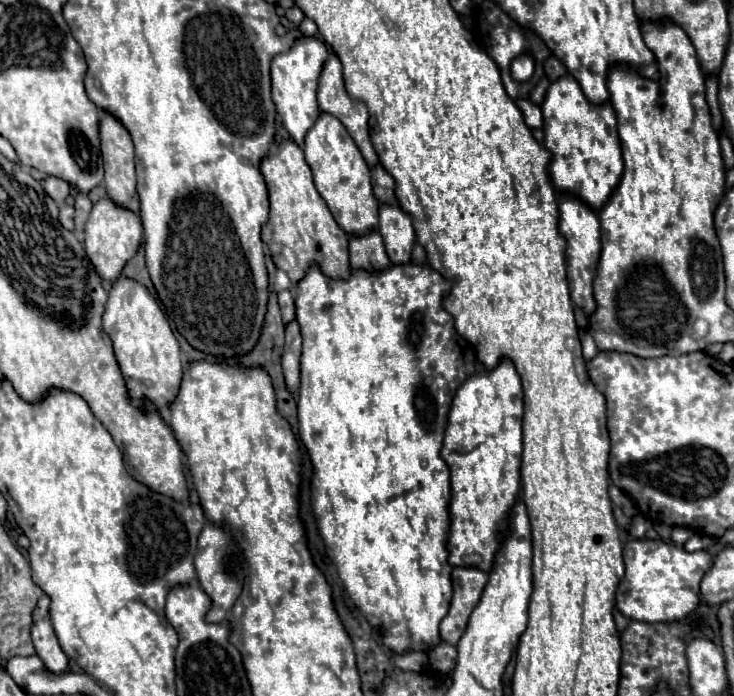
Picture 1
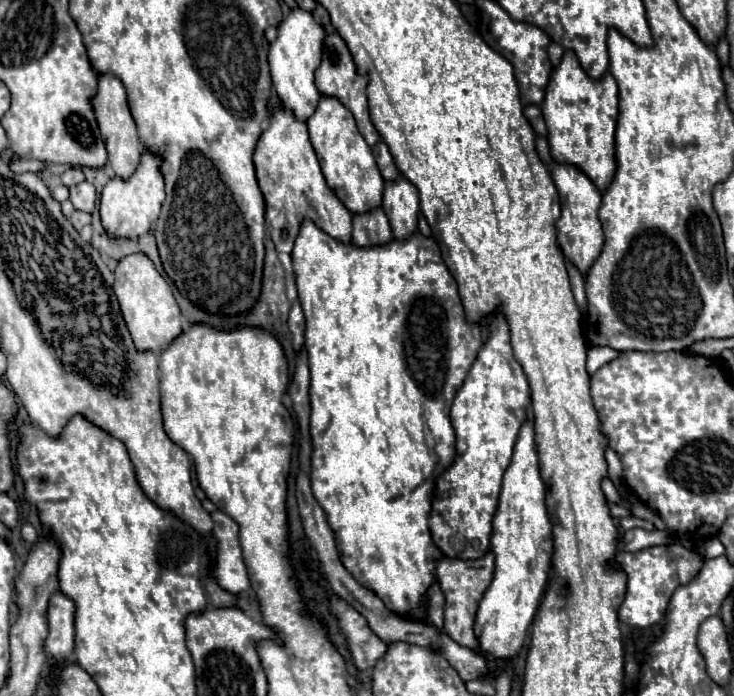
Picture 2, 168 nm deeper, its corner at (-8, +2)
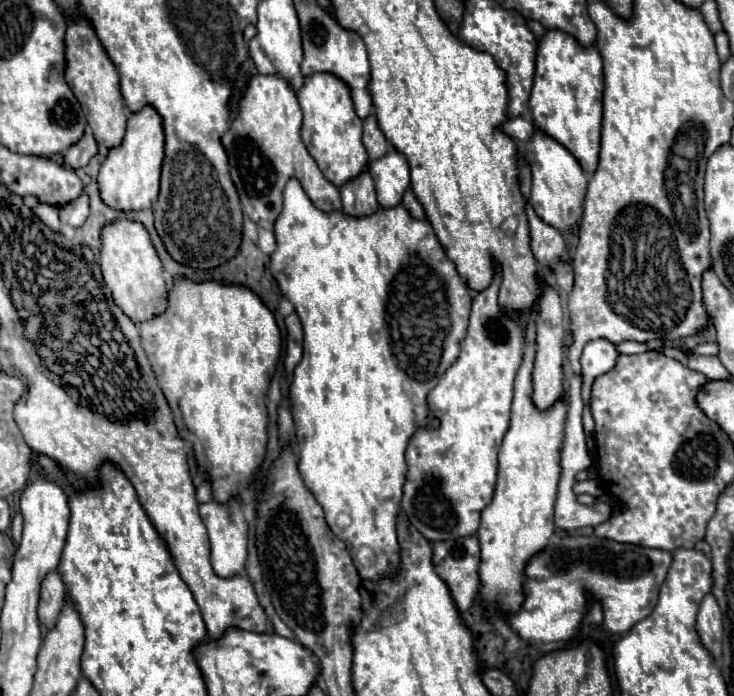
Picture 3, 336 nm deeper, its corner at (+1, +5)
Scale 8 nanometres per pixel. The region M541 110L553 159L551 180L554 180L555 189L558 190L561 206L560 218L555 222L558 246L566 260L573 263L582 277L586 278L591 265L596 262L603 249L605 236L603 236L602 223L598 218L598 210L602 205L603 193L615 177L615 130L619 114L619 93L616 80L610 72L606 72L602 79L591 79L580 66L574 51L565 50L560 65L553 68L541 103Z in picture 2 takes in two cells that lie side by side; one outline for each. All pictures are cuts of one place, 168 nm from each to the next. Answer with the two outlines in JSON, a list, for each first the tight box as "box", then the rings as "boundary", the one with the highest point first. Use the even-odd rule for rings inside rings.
[{"box":[541,50,619,193],"boundary":[[[565,50],[558,67],[553,68],[550,81],[546,86],[541,110],[547,127],[547,139],[550,144],[552,165],[572,165],[593,181],[600,193],[606,192],[611,180],[615,177],[615,130],[619,114],[618,86],[610,72],[602,79],[591,79],[580,66],[572,50]]]},{"box":[551,165,603,278],"boundary":[[[552,165],[551,180],[554,180],[558,190],[561,214],[555,222],[557,242],[566,260],[573,263],[583,278],[587,277],[591,265],[596,262],[603,249],[602,223],[598,218],[599,206],[602,205],[602,196],[593,181],[572,165]]]}]

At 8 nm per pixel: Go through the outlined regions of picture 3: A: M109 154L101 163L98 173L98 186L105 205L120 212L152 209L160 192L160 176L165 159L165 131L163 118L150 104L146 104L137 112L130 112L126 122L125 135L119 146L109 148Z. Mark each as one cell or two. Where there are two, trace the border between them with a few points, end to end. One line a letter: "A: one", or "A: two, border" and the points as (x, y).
A: one

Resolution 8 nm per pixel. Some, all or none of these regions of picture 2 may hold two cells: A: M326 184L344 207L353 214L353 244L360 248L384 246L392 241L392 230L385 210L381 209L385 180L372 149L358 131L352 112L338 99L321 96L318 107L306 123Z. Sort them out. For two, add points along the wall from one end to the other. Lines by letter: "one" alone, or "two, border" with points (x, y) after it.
A: two, border (380, 207), (372, 206), (365, 212), (353, 214)

